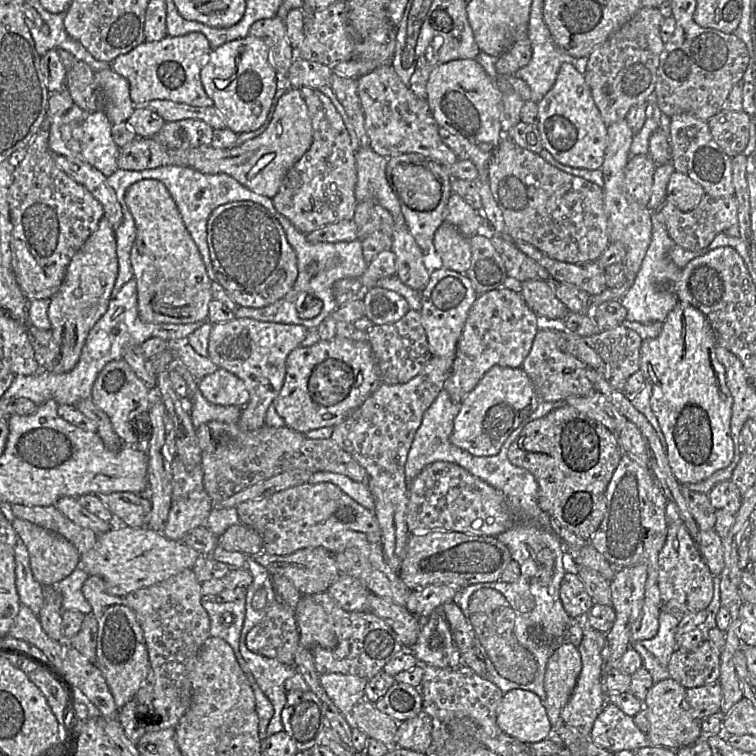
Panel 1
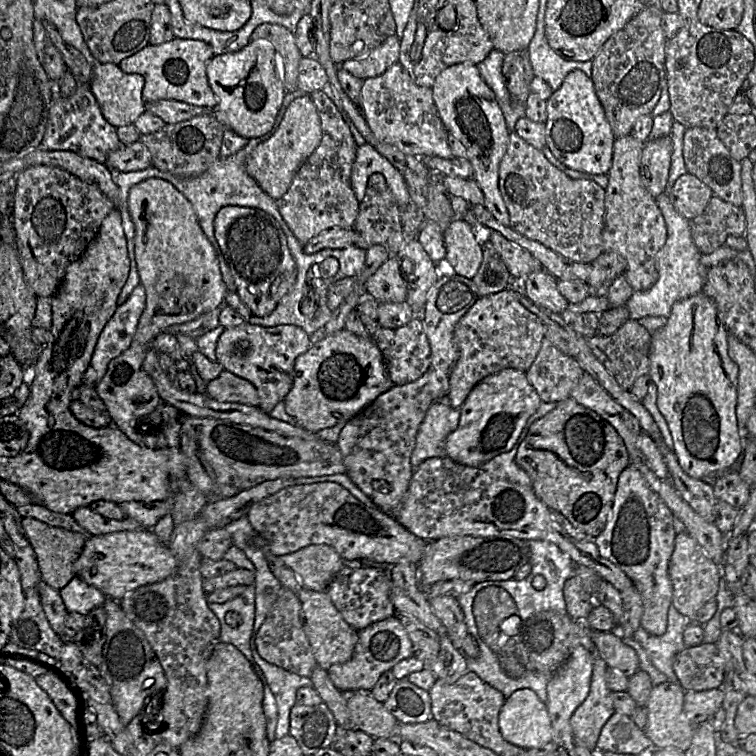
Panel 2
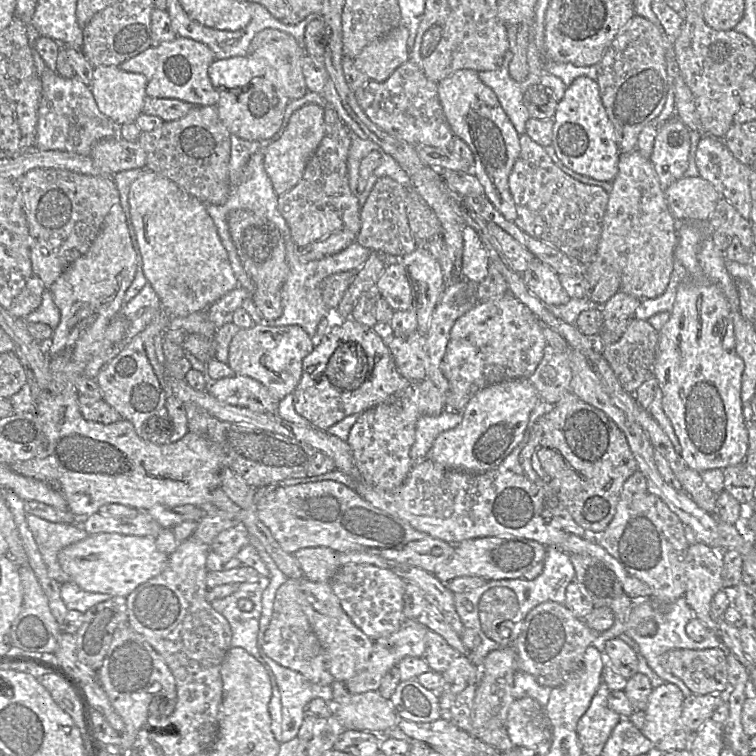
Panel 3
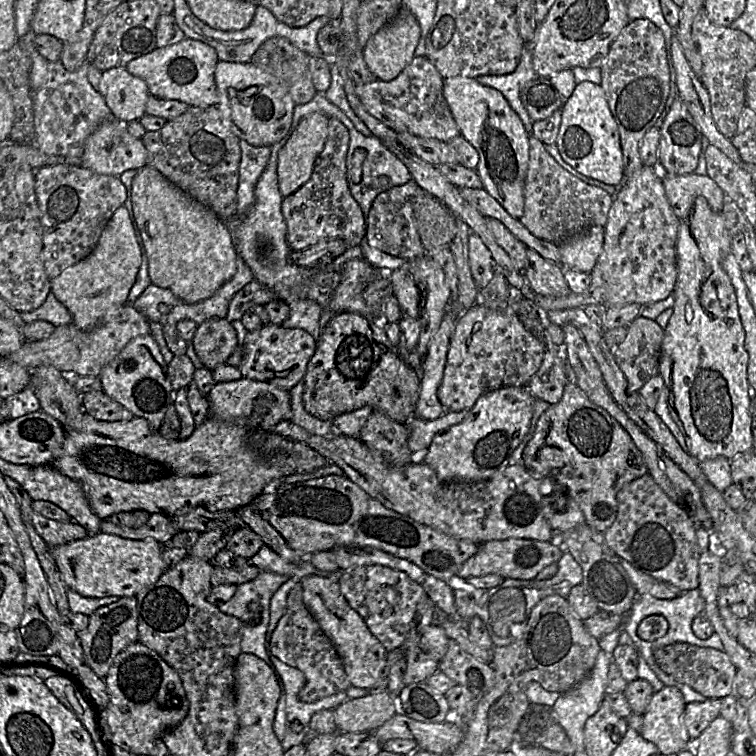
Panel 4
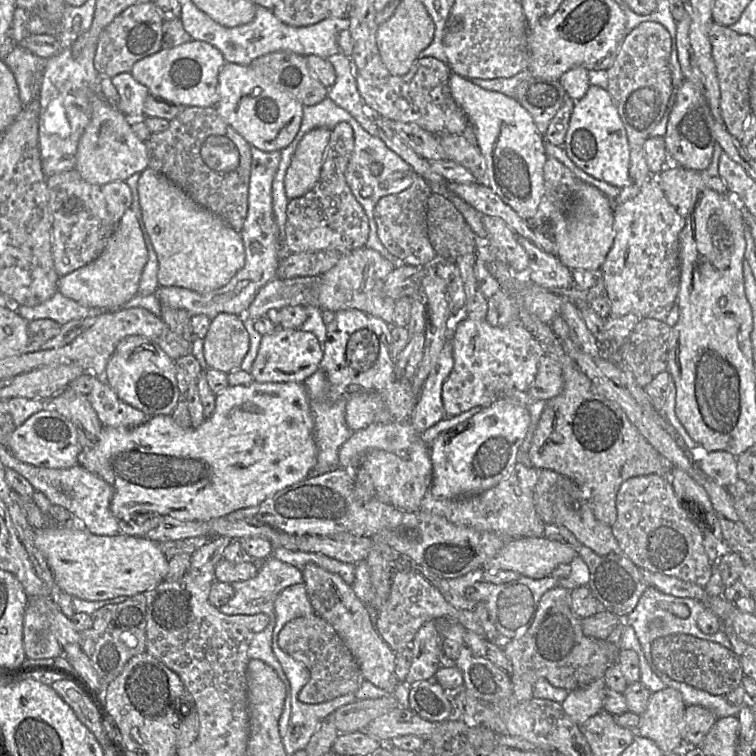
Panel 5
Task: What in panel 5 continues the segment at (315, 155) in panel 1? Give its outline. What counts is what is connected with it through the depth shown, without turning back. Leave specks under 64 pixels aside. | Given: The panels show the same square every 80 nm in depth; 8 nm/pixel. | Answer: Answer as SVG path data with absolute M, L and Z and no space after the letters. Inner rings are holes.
M341 122L330 130L318 182L308 193L289 200L287 204L283 230L283 247L286 252L349 252L365 247L370 233L369 220L345 180L345 171L353 151L353 130L347 123Z

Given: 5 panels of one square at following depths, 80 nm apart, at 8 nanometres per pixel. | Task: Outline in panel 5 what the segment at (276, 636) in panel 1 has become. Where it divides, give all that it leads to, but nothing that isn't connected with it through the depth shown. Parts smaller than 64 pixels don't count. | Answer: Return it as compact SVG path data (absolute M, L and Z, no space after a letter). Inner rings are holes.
M317 615L298 617L287 622L278 634L278 645L309 670L310 679L298 694L298 699L303 703L323 703L346 694L354 694L365 681L349 648L335 629Z

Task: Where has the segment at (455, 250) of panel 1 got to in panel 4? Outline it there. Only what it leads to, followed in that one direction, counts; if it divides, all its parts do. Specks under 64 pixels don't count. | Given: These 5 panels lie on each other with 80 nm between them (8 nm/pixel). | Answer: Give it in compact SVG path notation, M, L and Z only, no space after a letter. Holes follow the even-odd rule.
M474 232L468 237L468 258L471 274L478 289L486 287L494 274L491 252Z

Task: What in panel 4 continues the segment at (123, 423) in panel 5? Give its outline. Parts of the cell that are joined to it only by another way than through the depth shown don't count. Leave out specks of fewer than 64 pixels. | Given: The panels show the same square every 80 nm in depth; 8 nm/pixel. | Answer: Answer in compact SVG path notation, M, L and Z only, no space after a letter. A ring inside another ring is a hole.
M103 390L82 394L81 397L84 412L96 420L116 422L132 420L135 417Z

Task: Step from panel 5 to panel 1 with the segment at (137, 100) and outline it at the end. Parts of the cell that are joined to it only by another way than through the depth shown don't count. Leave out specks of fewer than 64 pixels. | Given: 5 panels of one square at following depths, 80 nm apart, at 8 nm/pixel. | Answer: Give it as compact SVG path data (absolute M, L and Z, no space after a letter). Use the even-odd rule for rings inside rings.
M111 67L95 72L94 80L102 95L102 110L110 123L126 123L136 108L130 97L129 82Z

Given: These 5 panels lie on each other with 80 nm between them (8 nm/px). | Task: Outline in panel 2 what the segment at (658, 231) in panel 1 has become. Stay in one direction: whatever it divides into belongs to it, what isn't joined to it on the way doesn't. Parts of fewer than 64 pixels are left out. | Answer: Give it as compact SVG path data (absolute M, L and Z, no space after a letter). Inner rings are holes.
M668 192L657 196L656 202L666 222L667 240L656 255L657 282L646 291L634 291L625 305L632 320L651 316L668 317L676 302L701 293L707 274L707 267L701 263L702 254L692 239L690 221L677 213Z

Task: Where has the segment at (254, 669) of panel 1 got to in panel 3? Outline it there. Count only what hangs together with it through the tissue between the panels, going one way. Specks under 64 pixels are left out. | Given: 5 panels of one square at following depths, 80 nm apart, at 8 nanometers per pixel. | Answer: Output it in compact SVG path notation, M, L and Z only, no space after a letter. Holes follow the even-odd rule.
M270 657L266 661L261 659L276 678L282 704L281 743L288 742L297 737L308 703L316 697L331 703L332 691L330 687L312 683L301 673L278 664Z

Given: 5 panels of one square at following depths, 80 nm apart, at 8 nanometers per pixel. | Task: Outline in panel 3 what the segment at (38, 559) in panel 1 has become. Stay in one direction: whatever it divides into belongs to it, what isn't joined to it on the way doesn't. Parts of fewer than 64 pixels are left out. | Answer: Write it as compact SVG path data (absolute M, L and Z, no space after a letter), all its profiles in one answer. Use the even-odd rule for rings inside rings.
M28 514L28 526L48 568L49 575L64 584L69 581L62 569L58 554L65 547L90 536L80 524L54 523Z

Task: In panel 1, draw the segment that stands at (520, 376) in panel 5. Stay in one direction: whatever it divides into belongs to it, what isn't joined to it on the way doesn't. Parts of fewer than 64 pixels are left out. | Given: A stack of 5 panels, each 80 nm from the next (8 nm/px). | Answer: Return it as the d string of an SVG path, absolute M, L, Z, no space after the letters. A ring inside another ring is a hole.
M498 288L477 295L457 342L456 356L452 369L444 382L444 389L451 400L461 404L484 374L494 366L521 368L523 361L531 350L536 334L542 326L543 320L526 305L518 291Z

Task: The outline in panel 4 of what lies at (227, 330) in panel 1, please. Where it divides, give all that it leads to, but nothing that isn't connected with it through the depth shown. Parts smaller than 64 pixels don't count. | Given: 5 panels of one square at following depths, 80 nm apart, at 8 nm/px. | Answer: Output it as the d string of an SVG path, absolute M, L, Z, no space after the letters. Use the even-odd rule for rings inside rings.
M264 324L260 329L247 331L240 347L243 357L238 368L243 377L290 391L303 379L307 364L315 353L317 341L300 328Z

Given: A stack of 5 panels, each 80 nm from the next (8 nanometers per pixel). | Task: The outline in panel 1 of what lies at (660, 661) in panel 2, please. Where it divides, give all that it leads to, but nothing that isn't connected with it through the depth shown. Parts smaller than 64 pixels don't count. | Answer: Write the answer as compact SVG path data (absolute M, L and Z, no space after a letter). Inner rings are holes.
M661 611L657 635L649 640L632 643L631 647L638 651L642 658L642 667L651 674L655 683L670 678L666 667L677 650L676 632L680 619Z

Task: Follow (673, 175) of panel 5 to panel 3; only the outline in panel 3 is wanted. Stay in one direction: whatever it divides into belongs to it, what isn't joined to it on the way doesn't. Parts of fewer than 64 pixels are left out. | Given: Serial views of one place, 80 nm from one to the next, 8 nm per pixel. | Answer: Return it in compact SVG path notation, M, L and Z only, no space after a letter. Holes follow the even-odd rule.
M684 175L665 191L669 208L678 220L706 221L722 198L717 189L700 176Z

